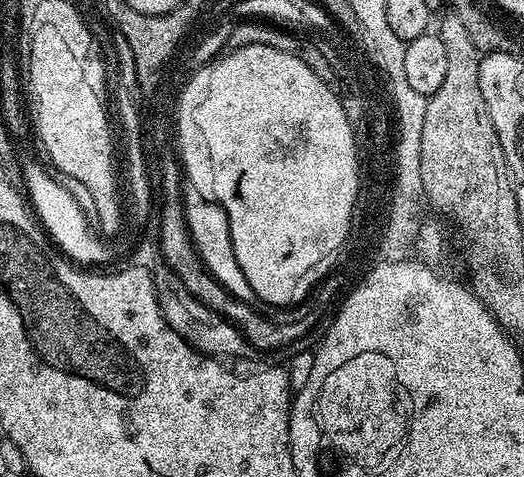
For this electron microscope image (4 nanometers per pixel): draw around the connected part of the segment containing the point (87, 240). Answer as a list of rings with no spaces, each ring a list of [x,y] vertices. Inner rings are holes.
[[[24,154],[20,163],[22,175],[26,178],[25,192],[28,194],[35,216],[51,242],[68,259],[77,264],[94,267],[98,265],[96,263],[106,262],[110,257],[110,251],[107,245],[90,231],[86,215],[73,193],[54,179],[56,177],[53,174],[48,175],[49,170],[44,165],[43,168],[32,154]]]

